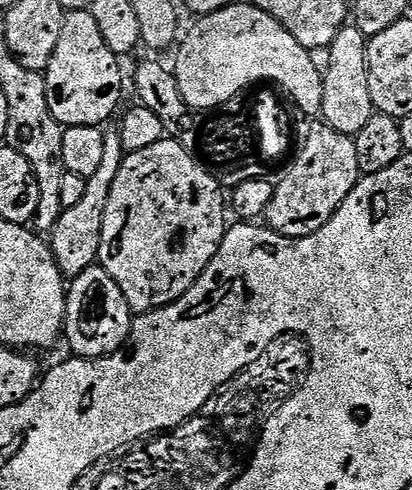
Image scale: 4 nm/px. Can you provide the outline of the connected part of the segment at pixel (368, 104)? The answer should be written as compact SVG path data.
M346 25L328 48L330 69L322 73L324 92L322 93L322 119L338 133L355 137L366 125L370 117L377 114L374 101L370 97L370 73L368 72L368 41L354 25Z

